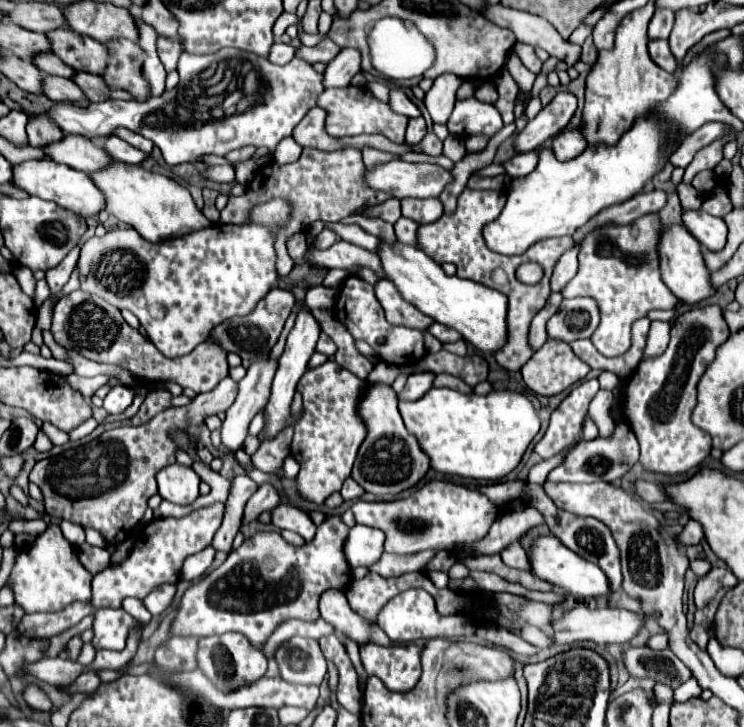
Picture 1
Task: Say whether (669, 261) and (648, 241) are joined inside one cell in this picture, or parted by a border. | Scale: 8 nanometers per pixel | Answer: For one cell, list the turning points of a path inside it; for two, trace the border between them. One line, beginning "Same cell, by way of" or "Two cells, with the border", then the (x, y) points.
Two cells, with the border (665, 226), (660, 237), (660, 271), (664, 283), (679, 300)

